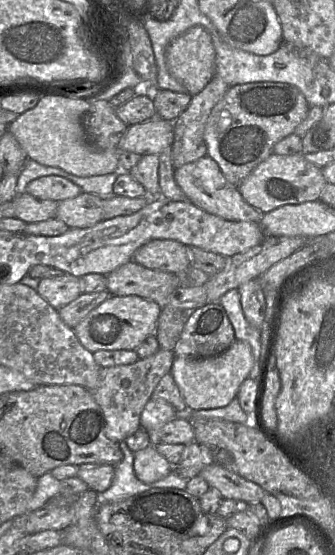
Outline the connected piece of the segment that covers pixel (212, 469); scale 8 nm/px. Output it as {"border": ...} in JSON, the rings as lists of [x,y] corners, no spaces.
{"border":[[[214,463],[204,467],[199,476],[208,483],[210,488],[219,491],[225,499],[242,500],[252,504],[261,502],[266,494],[258,484]]]}

